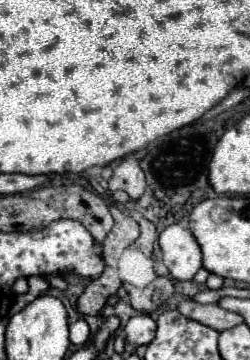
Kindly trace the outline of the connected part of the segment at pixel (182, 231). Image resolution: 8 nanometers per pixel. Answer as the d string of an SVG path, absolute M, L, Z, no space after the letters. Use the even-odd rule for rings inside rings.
M168 225L160 233L158 243L164 255L164 265L174 279L190 281L202 267L200 245L196 243L190 229L182 225Z

